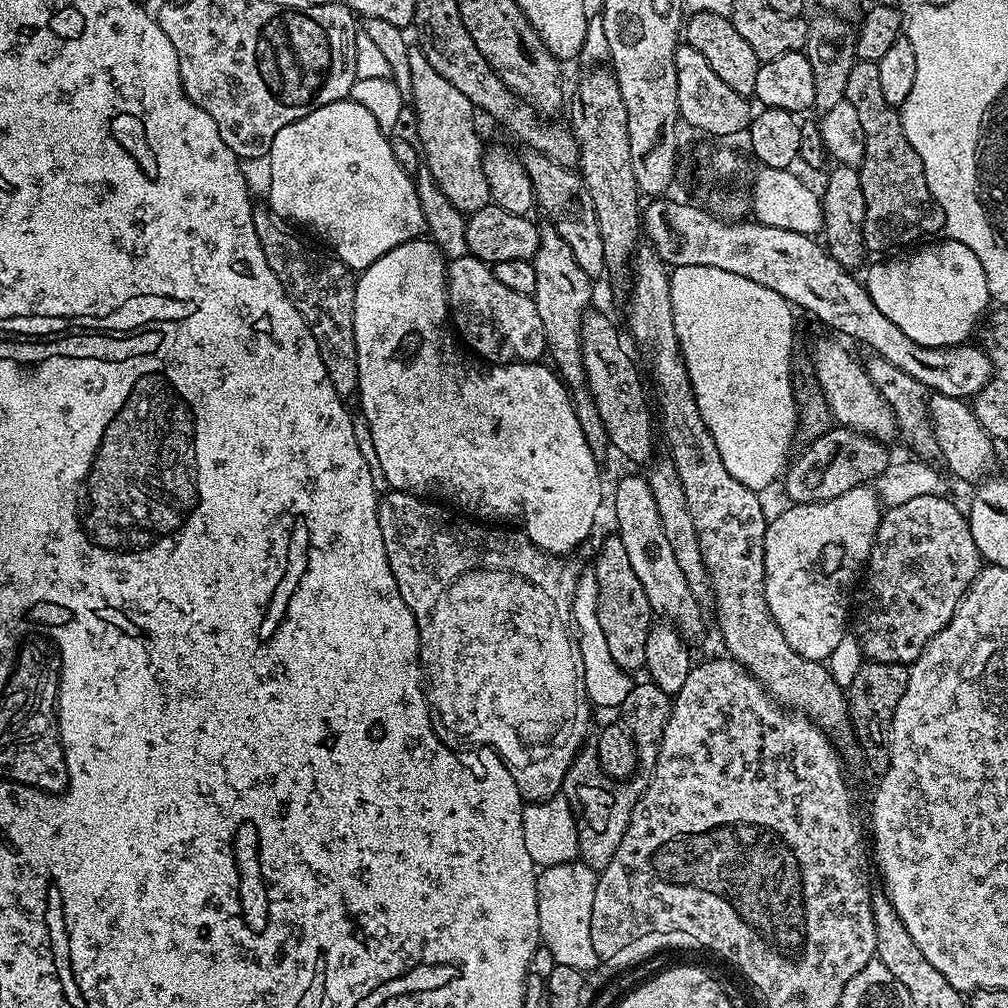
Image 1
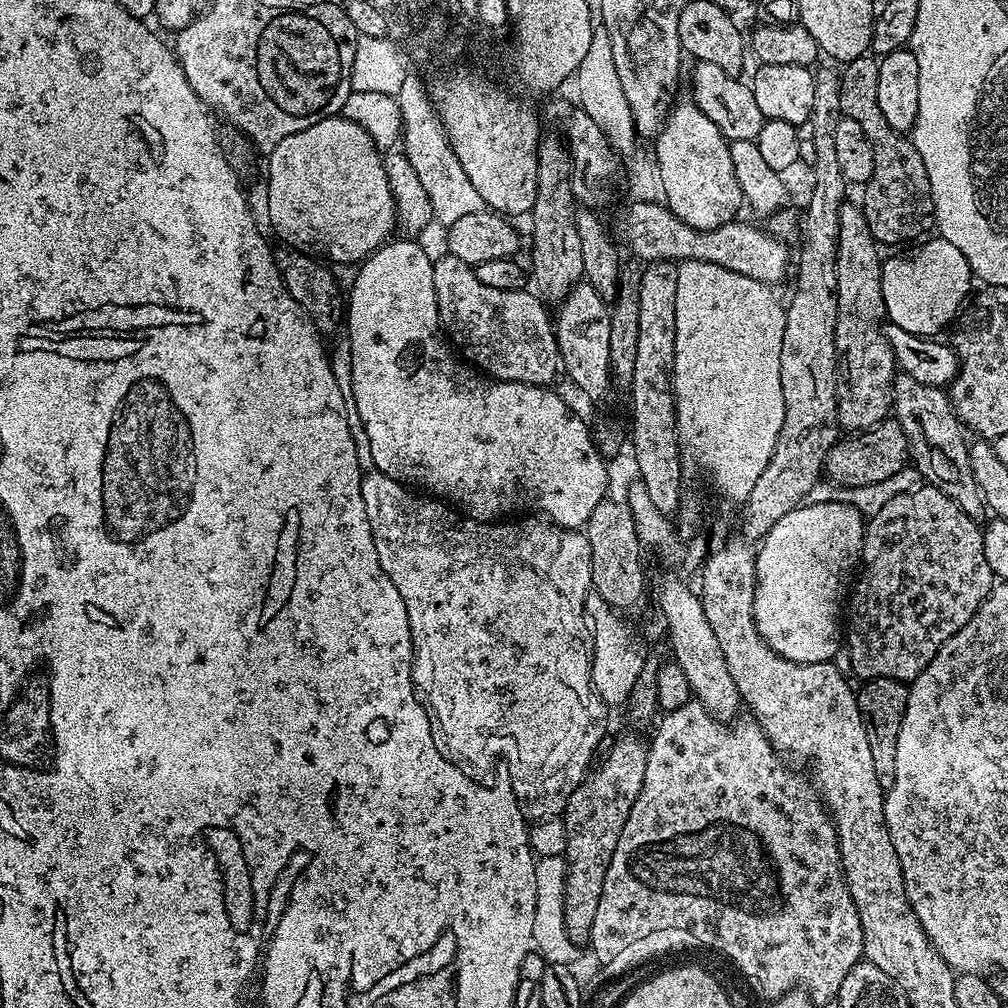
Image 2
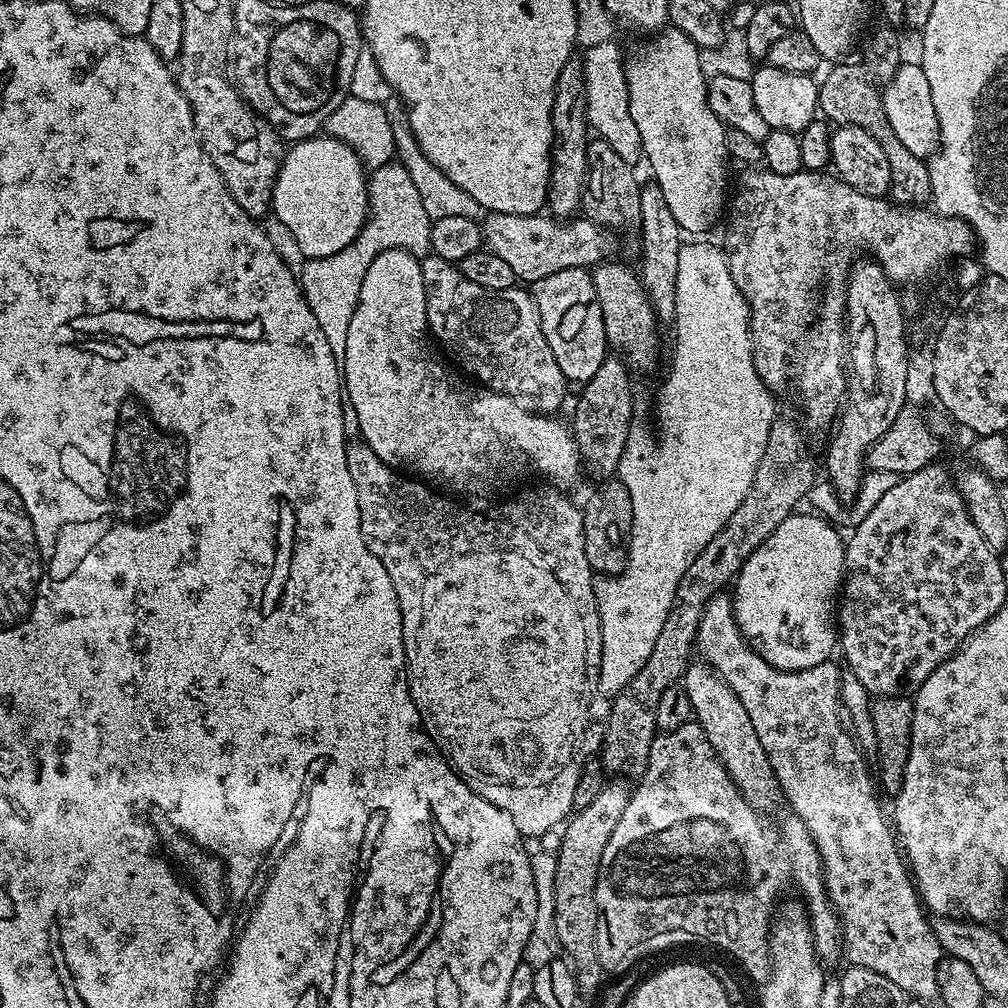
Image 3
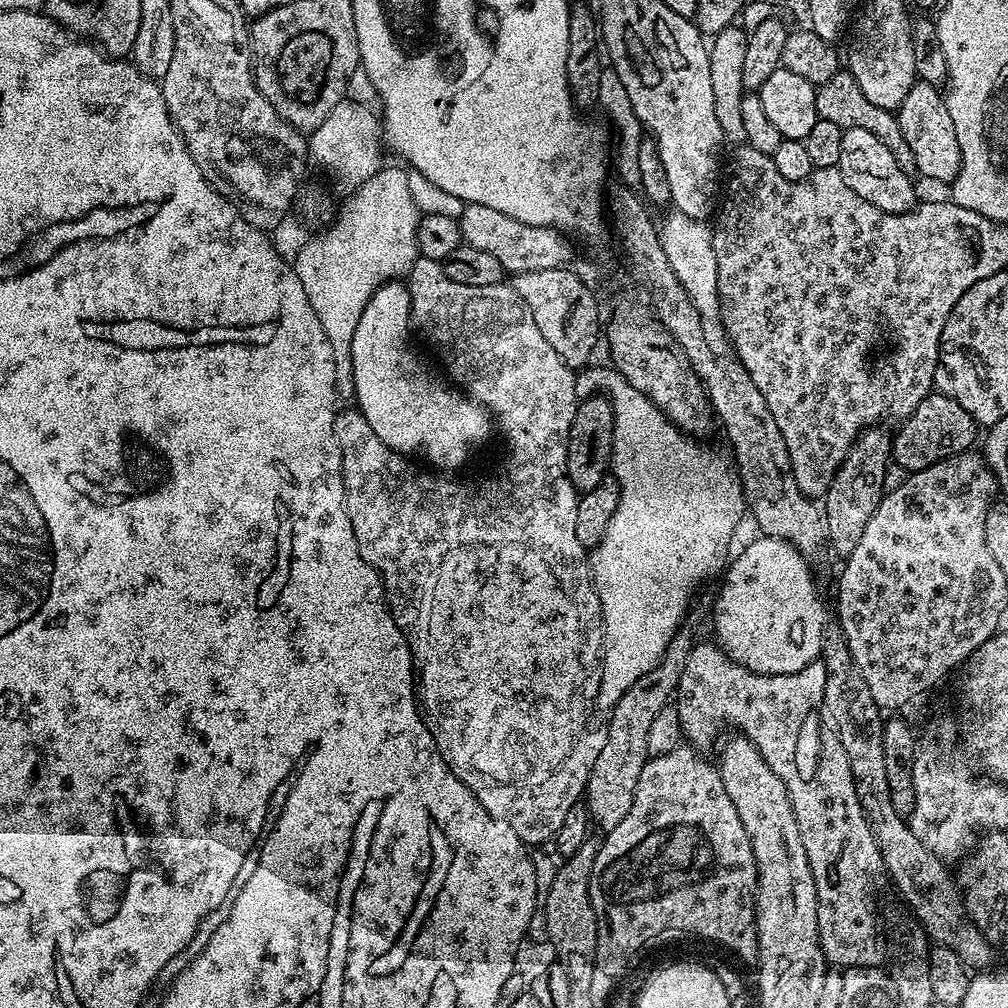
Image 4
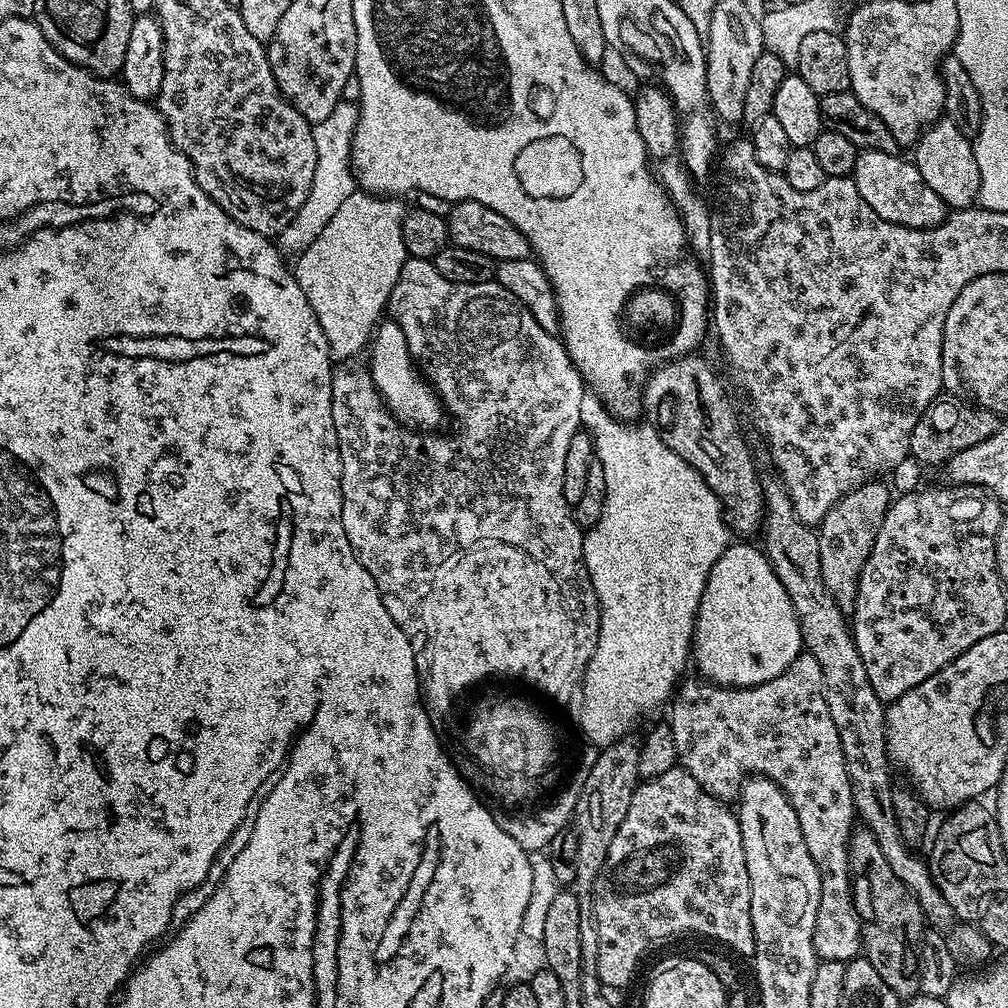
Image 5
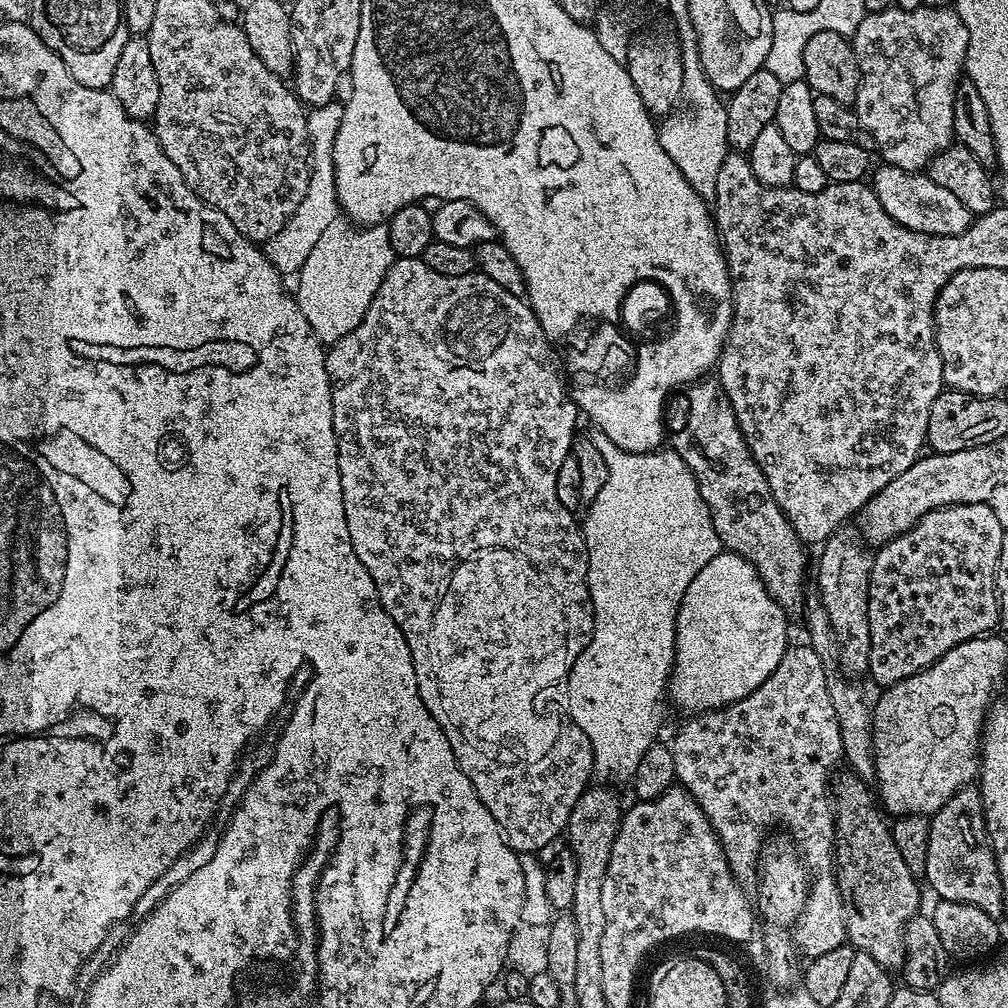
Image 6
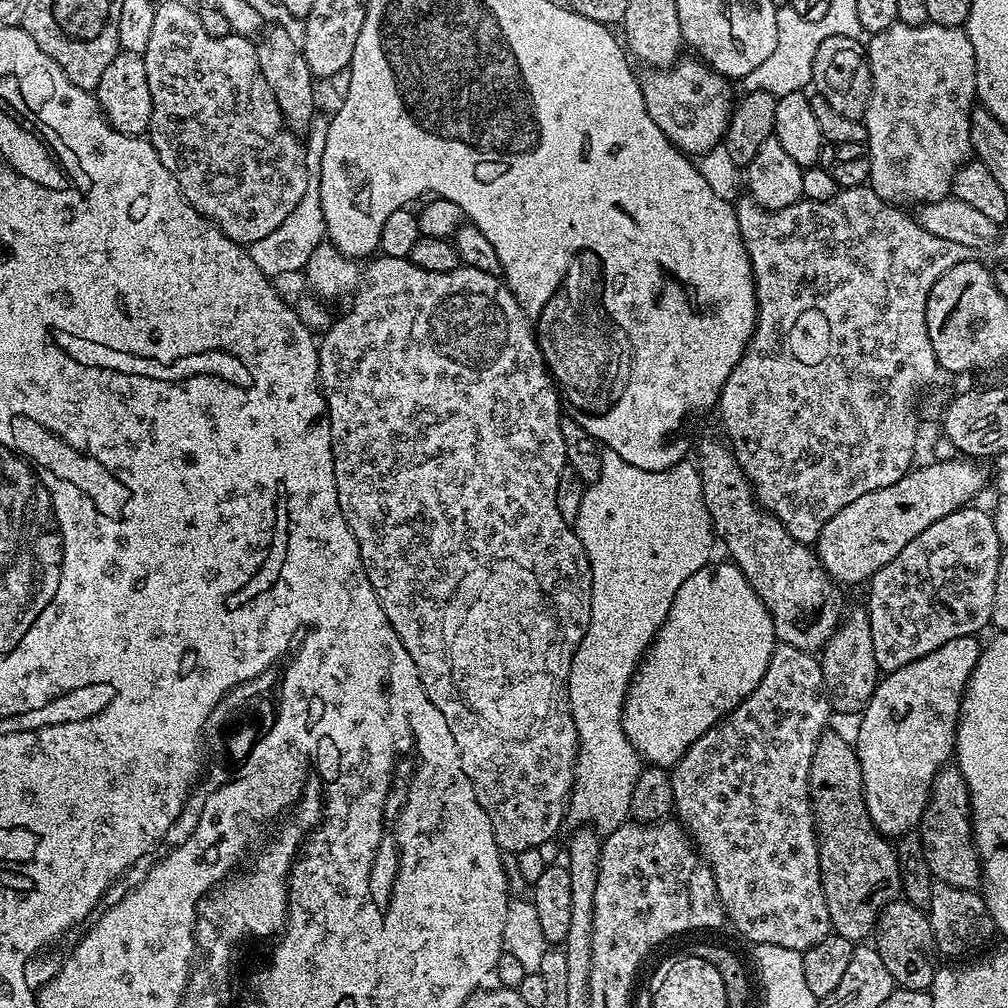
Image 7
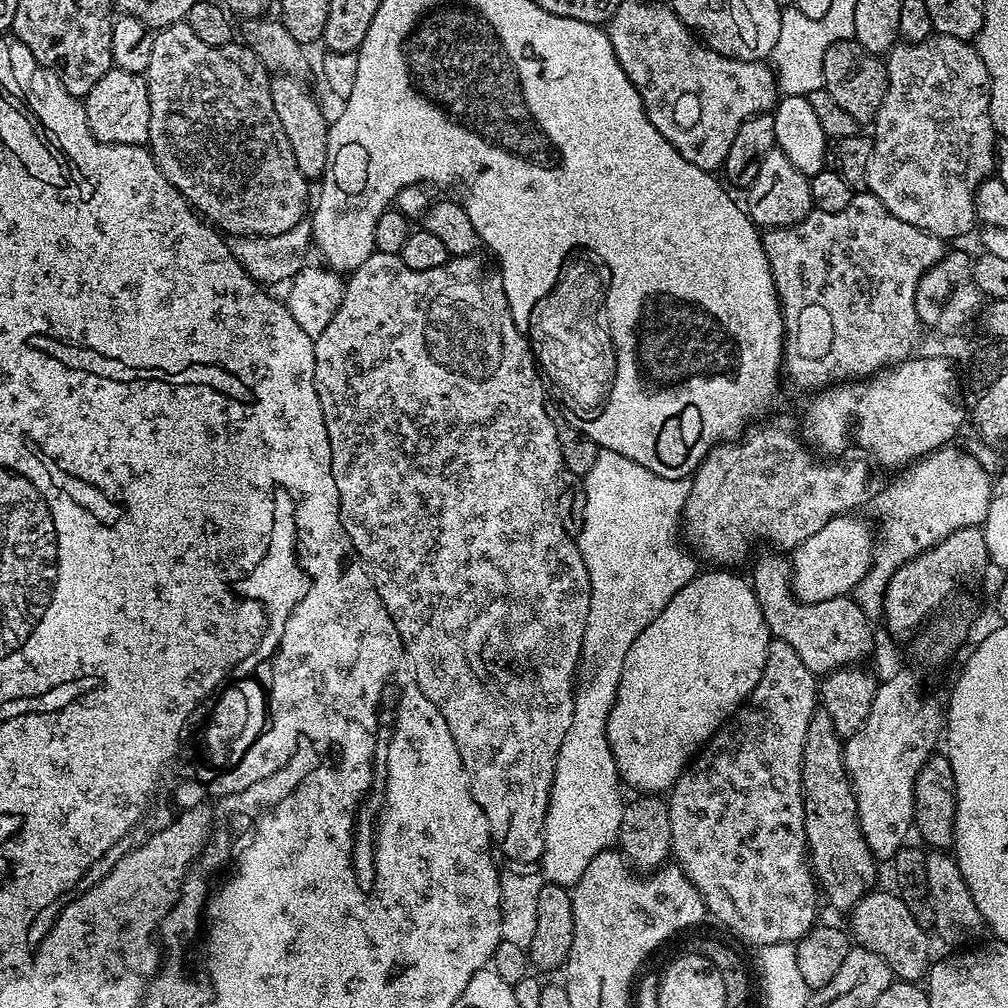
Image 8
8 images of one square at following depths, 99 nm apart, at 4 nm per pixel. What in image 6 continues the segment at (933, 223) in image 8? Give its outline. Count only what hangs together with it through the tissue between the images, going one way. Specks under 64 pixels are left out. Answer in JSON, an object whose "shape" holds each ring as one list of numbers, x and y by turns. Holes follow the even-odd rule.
{"shape":[[893,6,881,12,869,12,865,14,858,26,858,30,850,39,852,49,856,55,856,61,860,67,860,85,858,86,854,111,858,122,862,122,862,126,866,130,870,130,870,134,876,143,875,151,877,153,880,152,881,157,879,159,883,163,895,168,901,168,907,172,919,172,927,169,928,165,932,163,932,159,942,150,946,150,954,140,954,94,962,79,964,59,968,49,968,31,962,22,962,18,956,12,955,7,952,6,946,8,925,8,921,6,914,10,902,10]]}

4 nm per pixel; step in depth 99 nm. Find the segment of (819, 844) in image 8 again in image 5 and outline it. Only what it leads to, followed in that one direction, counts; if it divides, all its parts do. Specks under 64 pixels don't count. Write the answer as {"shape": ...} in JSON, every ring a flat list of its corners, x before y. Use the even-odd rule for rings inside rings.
{"shape":[[865,826,857,827,848,840,848,875,852,878,856,914,863,921,863,955,901,1001,911,1000,920,992,920,954,926,921,914,894,890,870,890,862,882,855,878,840]]}

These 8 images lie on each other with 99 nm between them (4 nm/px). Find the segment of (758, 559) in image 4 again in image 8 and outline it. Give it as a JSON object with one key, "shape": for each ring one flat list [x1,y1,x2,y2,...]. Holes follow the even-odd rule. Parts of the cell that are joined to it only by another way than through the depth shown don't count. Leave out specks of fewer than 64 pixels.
{"shape":[[701,571,693,576,692,581,686,586,682,586,682,590,678,590,678,594,674,594,674,598,670,598,670,602,654,618,654,622,650,622,650,626,646,626,646,630,642,630,642,634,638,634,638,638,634,638,634,642,624,659,622,678,618,682,618,690,616,691,616,701,610,710,610,718,608,719,608,741,620,771,621,781,627,787,629,784,630,787,637,788,635,791,640,794,667,793,675,784,676,779,682,775,684,769,692,763,700,749,716,735,722,725,736,713,737,708,748,699,748,695,758,686,758,682,764,673,770,633,766,622,762,618,762,610,758,606,756,591,745,577,743,580,742,577,735,576,732,573,735,571,712,571,716,572]]}

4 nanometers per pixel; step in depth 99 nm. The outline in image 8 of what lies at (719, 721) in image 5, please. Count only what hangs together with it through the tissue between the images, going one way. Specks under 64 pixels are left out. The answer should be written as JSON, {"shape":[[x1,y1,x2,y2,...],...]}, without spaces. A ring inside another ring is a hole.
{"shape":[[772,638,768,642,766,666,762,678,748,699,737,708,736,713,725,722,716,735,700,749,692,763,684,769,667,793,670,830,672,831,671,855,675,863,694,882,698,894,702,894,704,907,709,917,721,920,736,936,741,936,748,944,795,944,811,928,817,927,816,896,818,900,818,881,812,871,808,857,808,839,804,829,804,787,802,786,802,750,806,746,806,730,810,730,810,718,818,707,818,680,806,662,798,658,798,653,786,642]]}

